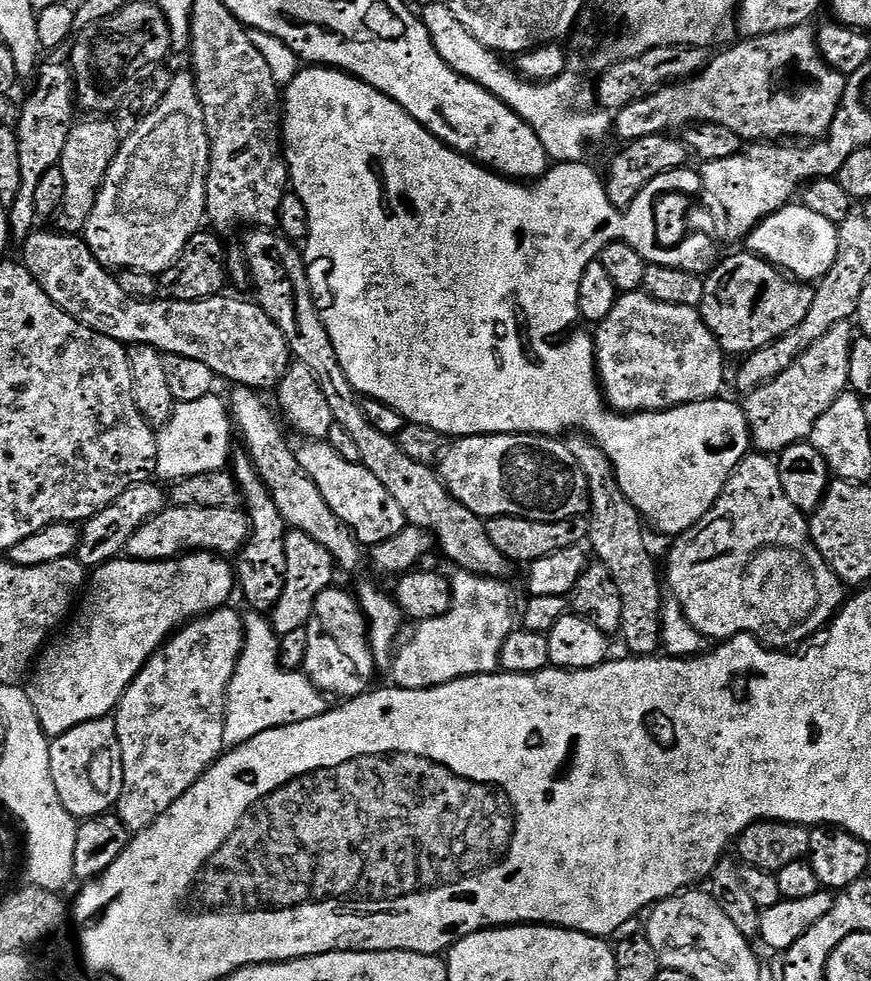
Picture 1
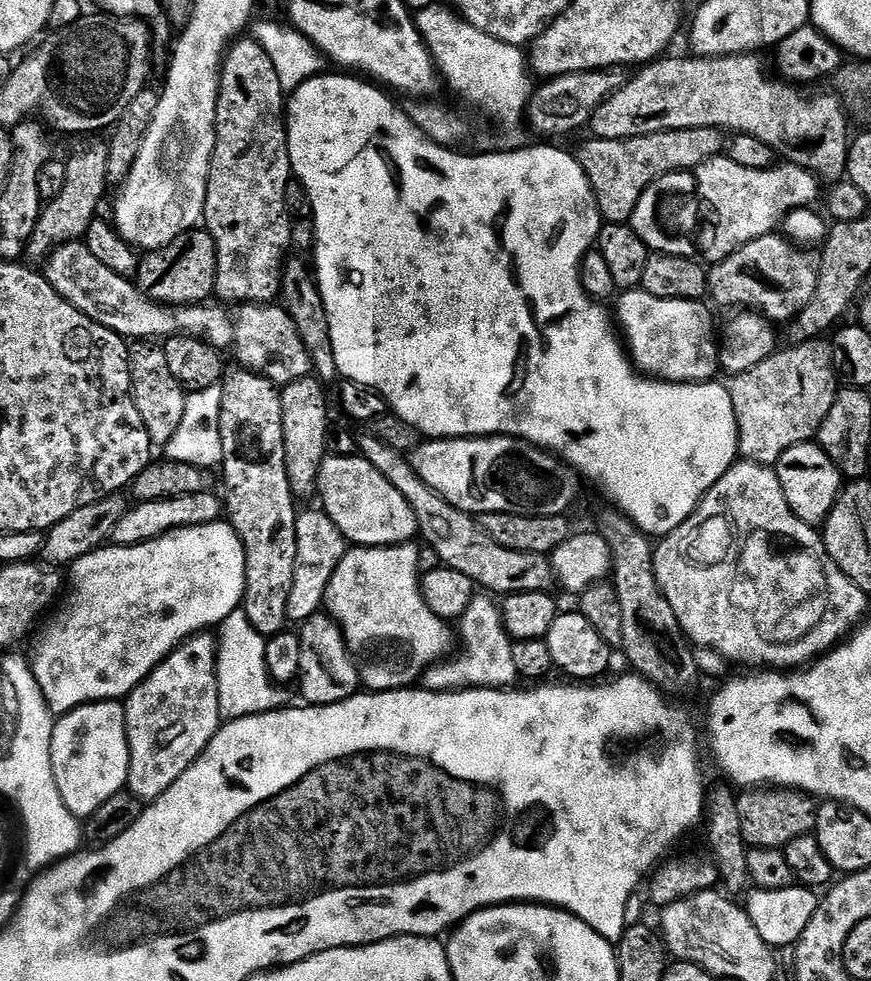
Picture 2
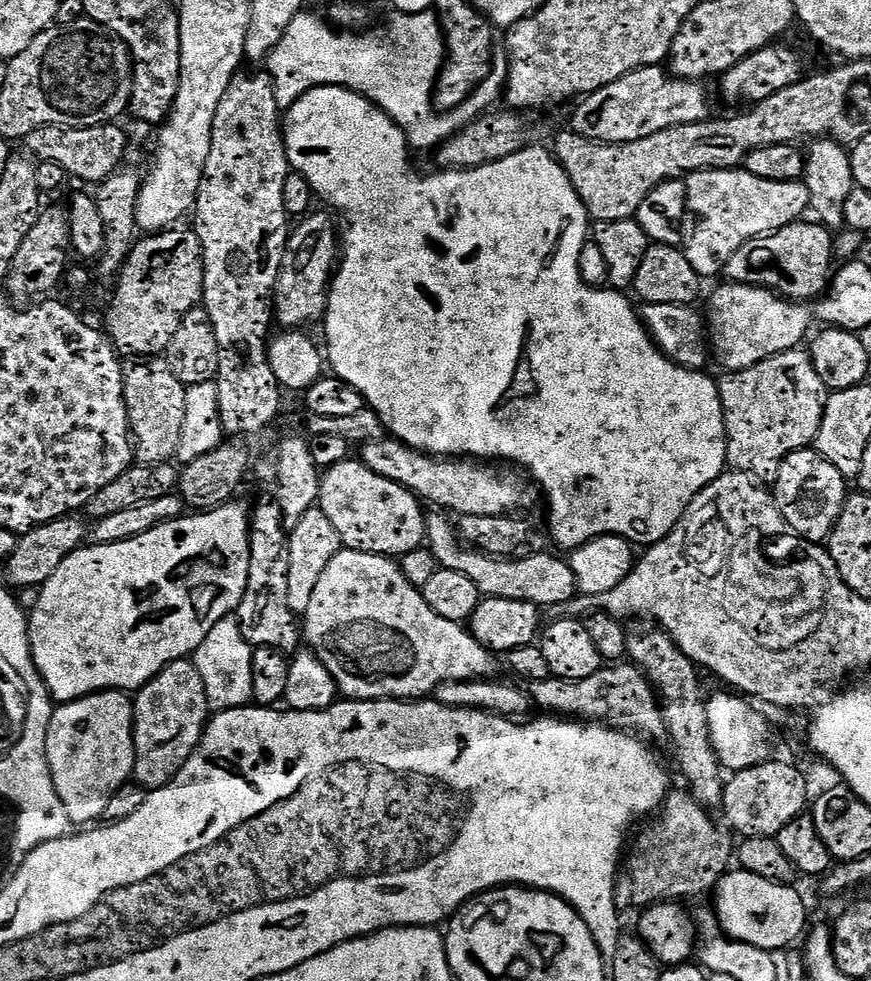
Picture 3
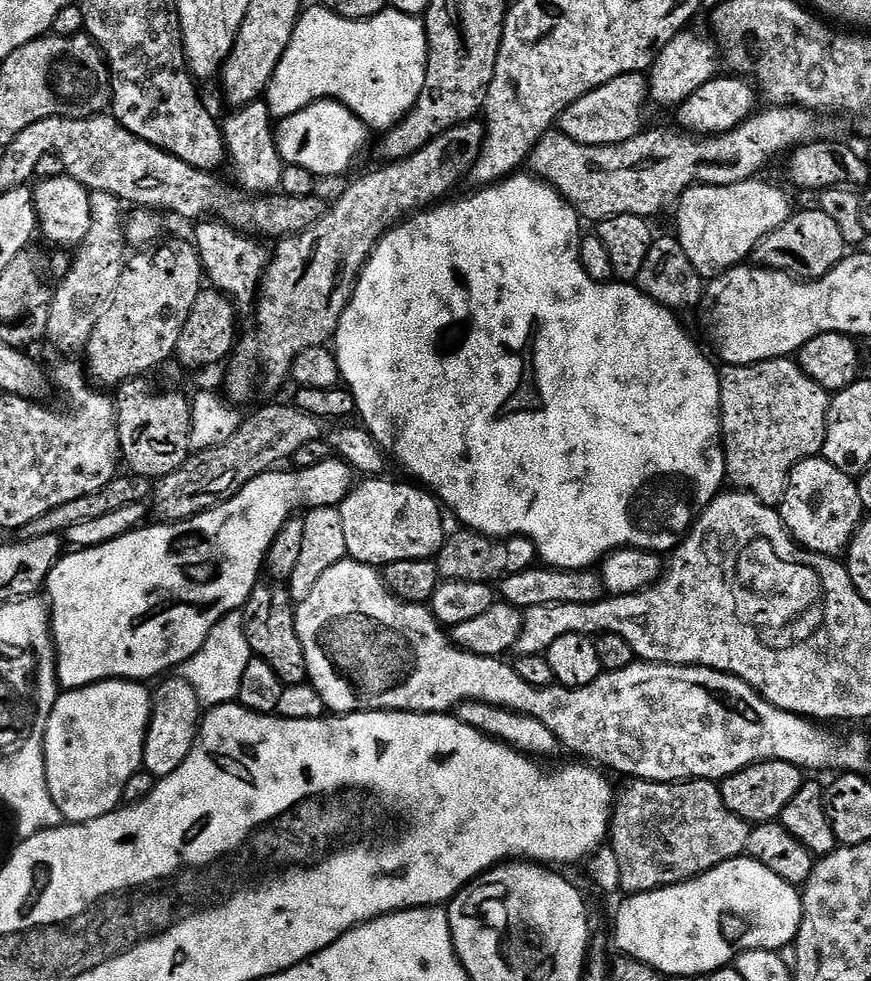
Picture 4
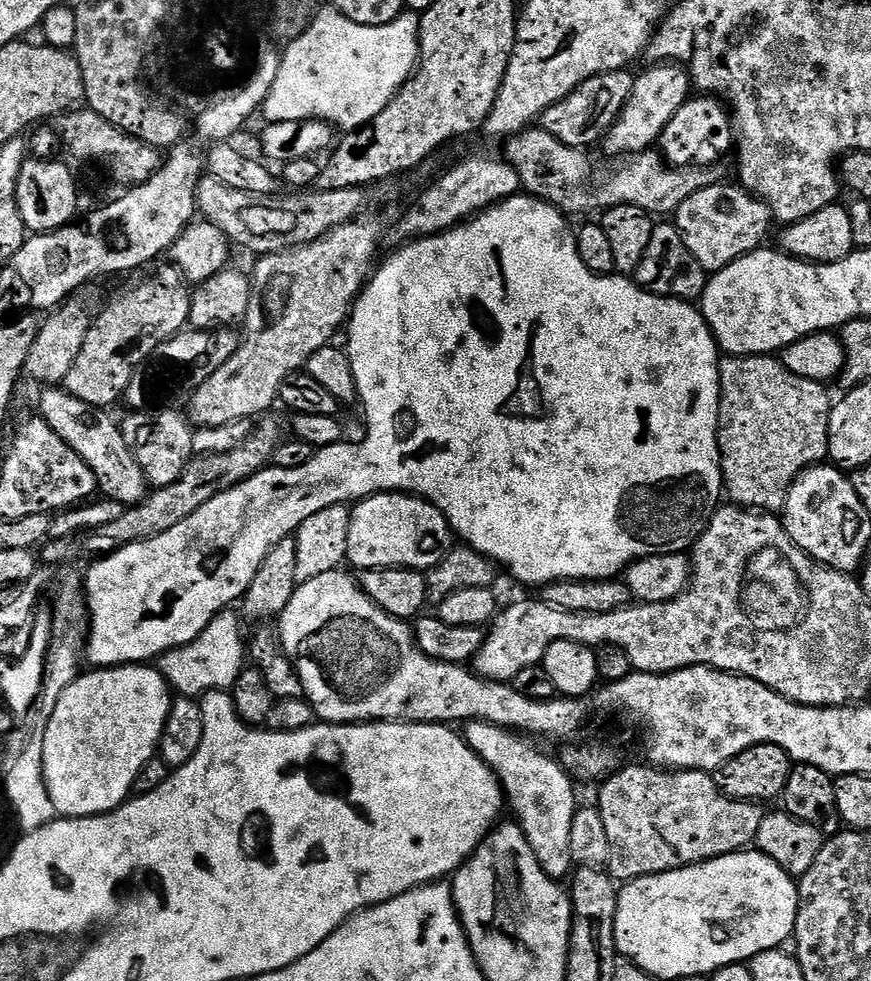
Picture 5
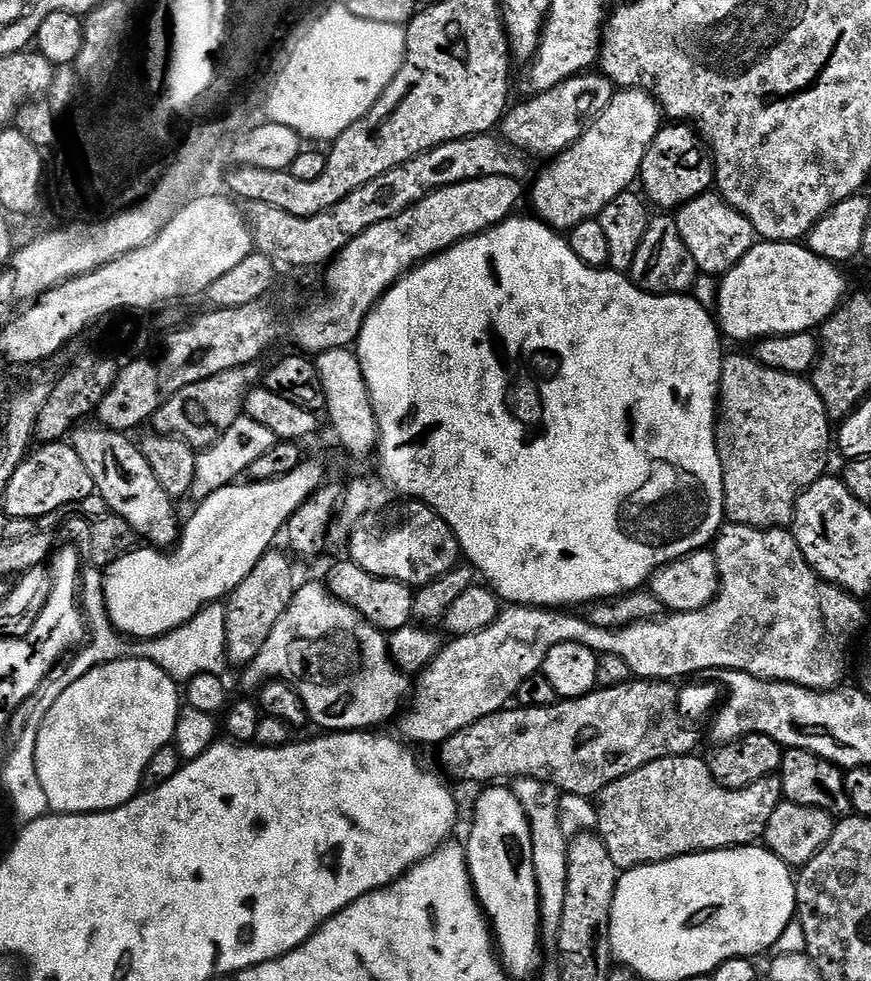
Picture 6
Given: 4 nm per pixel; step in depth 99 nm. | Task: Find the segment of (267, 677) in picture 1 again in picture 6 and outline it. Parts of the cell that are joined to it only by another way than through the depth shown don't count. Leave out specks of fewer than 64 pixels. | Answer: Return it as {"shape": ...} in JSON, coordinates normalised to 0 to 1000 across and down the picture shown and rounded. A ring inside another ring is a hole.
{"shape":[[[256,615],[235,616],[234,621],[226,628],[218,630],[216,636],[183,648],[176,652],[162,652],[150,657],[153,670],[177,675],[188,684],[196,693],[215,695],[223,692],[227,687],[246,687],[253,689],[256,681],[263,680],[262,668],[259,667],[259,619]]]}

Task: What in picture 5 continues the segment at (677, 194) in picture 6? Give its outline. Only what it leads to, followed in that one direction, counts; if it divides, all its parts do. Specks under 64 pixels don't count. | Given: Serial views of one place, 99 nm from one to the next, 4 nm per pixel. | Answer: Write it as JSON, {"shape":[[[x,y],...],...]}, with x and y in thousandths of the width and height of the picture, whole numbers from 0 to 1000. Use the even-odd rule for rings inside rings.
{"shape":[[[799,96],[765,124],[755,144],[755,154],[762,166],[774,171],[815,171],[825,168],[831,158],[837,158],[843,147],[840,115],[830,102],[812,96]]]}

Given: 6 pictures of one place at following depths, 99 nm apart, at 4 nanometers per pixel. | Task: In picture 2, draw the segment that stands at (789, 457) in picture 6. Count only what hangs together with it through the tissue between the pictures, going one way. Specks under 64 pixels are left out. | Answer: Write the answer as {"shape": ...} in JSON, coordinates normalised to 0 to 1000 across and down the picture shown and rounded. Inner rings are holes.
{"shape":[[[946,345],[909,351],[901,359],[890,358],[870,373],[839,384],[835,398],[850,439],[850,465],[865,473],[886,475],[907,455],[929,452],[958,414],[960,391],[955,352]]]}

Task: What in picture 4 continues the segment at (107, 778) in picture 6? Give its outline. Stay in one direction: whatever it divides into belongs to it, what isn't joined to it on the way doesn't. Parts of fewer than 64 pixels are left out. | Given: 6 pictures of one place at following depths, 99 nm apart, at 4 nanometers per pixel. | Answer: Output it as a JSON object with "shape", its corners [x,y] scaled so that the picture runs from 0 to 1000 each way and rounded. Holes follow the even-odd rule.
{"shape":[[[114,693],[98,701],[73,703],[65,708],[56,736],[53,737],[51,776],[55,804],[75,837],[98,840],[139,823],[145,797],[162,786],[165,777],[176,713],[176,702],[169,696],[154,693]]]}

